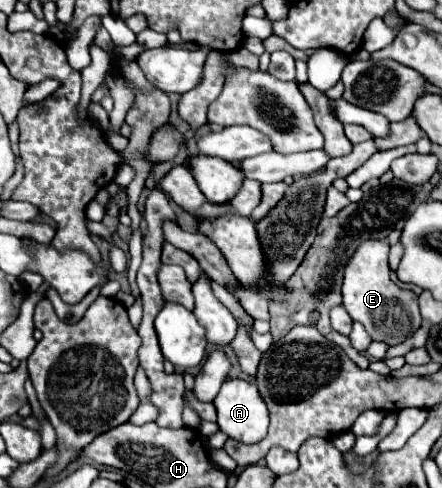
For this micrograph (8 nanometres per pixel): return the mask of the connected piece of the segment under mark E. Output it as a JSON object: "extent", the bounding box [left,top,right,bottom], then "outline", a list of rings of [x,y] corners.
{"extent":[343,241,421,345],"outline":[[[363,241],[361,243],[353,259],[345,265],[343,307],[347,309],[353,321],[359,321],[365,325],[373,341],[397,345],[397,343],[403,343],[403,339],[407,339],[421,327],[421,315],[419,315],[417,295],[411,291],[399,289],[391,281],[387,253],[389,253],[389,243],[385,241]]]}

